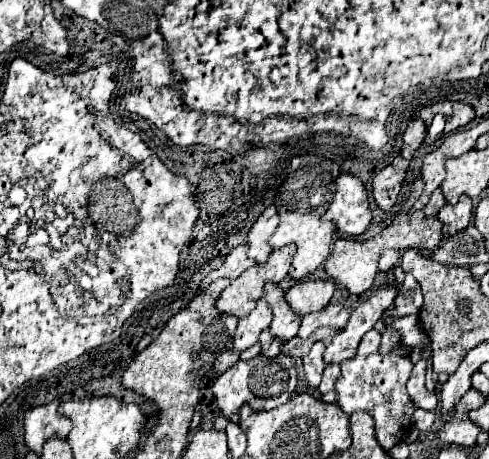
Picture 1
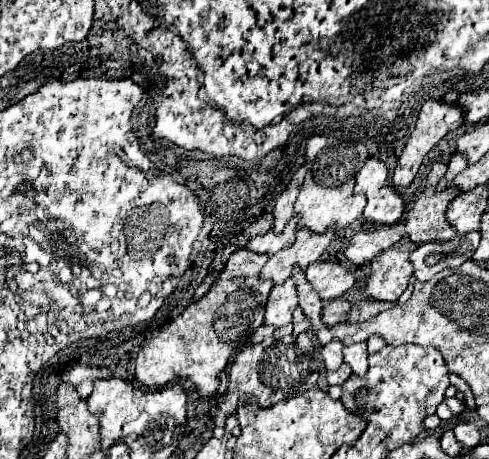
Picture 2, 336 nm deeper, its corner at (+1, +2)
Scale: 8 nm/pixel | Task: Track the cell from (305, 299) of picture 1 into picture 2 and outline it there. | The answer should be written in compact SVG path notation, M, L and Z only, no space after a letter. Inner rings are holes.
M333 260L313 262L305 272L307 280L319 292L323 302L343 296L355 284L355 276L351 274L351 270Z

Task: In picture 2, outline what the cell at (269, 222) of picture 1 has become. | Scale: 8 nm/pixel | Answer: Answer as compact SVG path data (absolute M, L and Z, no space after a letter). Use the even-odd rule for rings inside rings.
M289 184L283 194L277 198L277 204L275 204L275 210L273 210L273 218L275 218L275 232L281 232L285 228L285 224L295 216L293 212L293 204L295 204L295 198L299 194L299 184Z

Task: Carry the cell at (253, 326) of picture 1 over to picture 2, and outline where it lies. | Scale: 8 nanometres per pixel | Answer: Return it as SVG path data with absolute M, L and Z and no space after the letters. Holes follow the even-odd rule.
M293 278L283 284L277 284L267 300L265 308L265 324L269 326L287 326L293 320L293 310L299 306L297 286Z

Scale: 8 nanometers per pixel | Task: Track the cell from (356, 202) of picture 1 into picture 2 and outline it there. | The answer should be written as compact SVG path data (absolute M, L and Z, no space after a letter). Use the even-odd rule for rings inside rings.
M369 158L365 162L361 172L357 174L355 192L367 196L367 206L363 212L367 220L393 224L401 218L405 200L389 182L389 170L381 160Z

